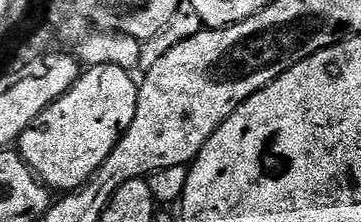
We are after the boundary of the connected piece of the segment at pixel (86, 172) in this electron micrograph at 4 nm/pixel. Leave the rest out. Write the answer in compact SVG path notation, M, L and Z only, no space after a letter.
M98 63L95 69L81 74L78 82L60 99L56 99L29 127L23 131L16 142L17 152L30 164L30 169L37 174L39 181L51 190L69 191L79 189L81 185L108 159L108 155L116 147L122 133L132 123L136 115L138 102L137 80L130 78L126 65Z

